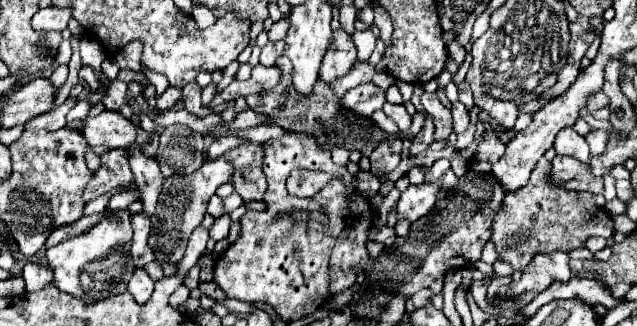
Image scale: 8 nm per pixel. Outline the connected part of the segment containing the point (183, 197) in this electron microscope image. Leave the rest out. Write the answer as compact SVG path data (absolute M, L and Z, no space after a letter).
M221 155L211 163L203 163L191 175L177 173L167 179L161 199L157 203L155 215L151 215L151 237L149 237L151 241L149 241L149 245L153 247L159 263L165 263L165 261L177 263L183 257L187 241L189 241L193 229L201 223L211 195L215 195L215 191L221 183L227 183L233 179L233 171L235 171L233 163L227 161L225 155Z

